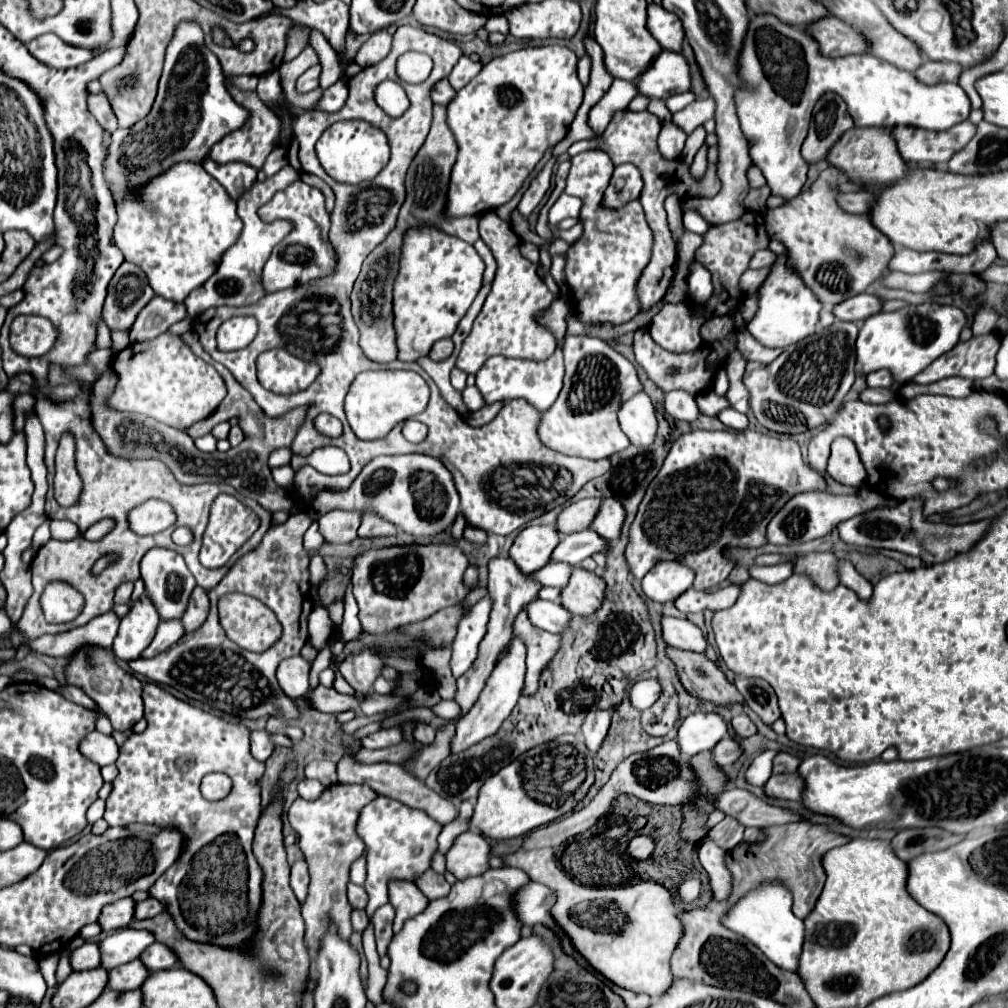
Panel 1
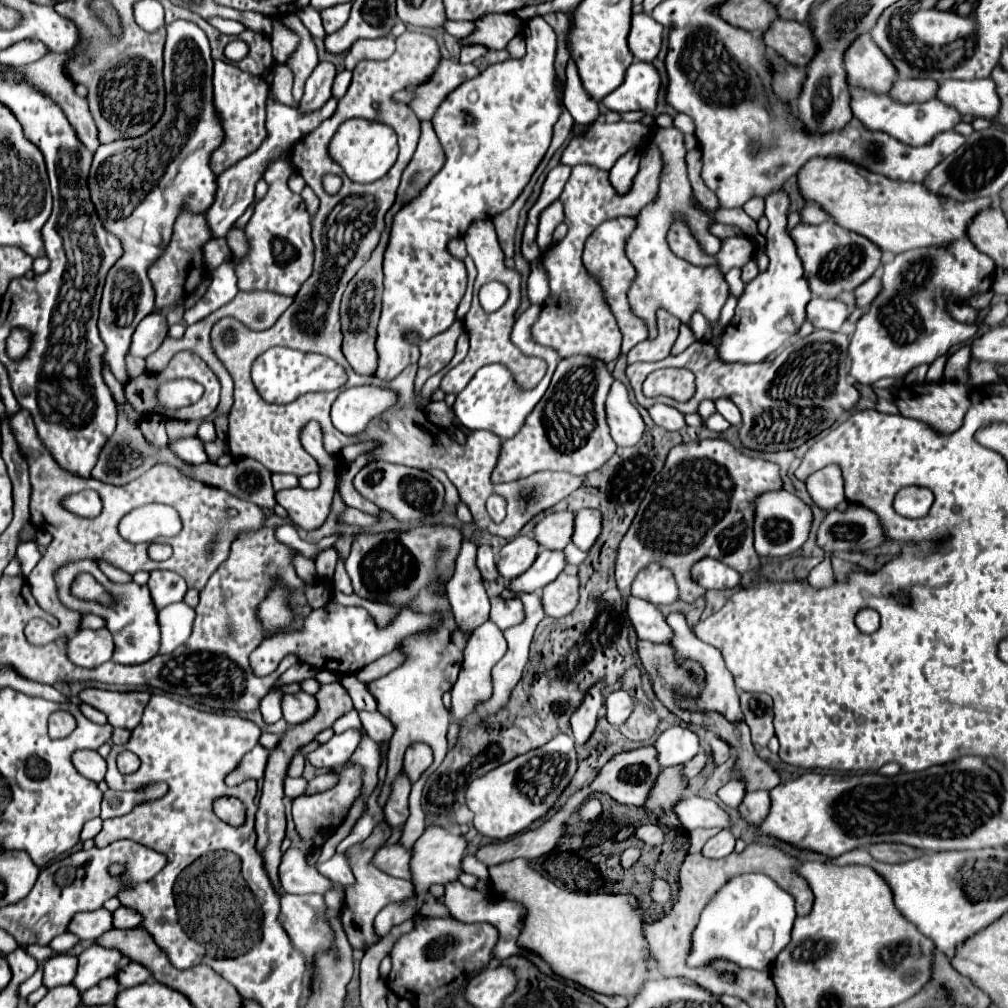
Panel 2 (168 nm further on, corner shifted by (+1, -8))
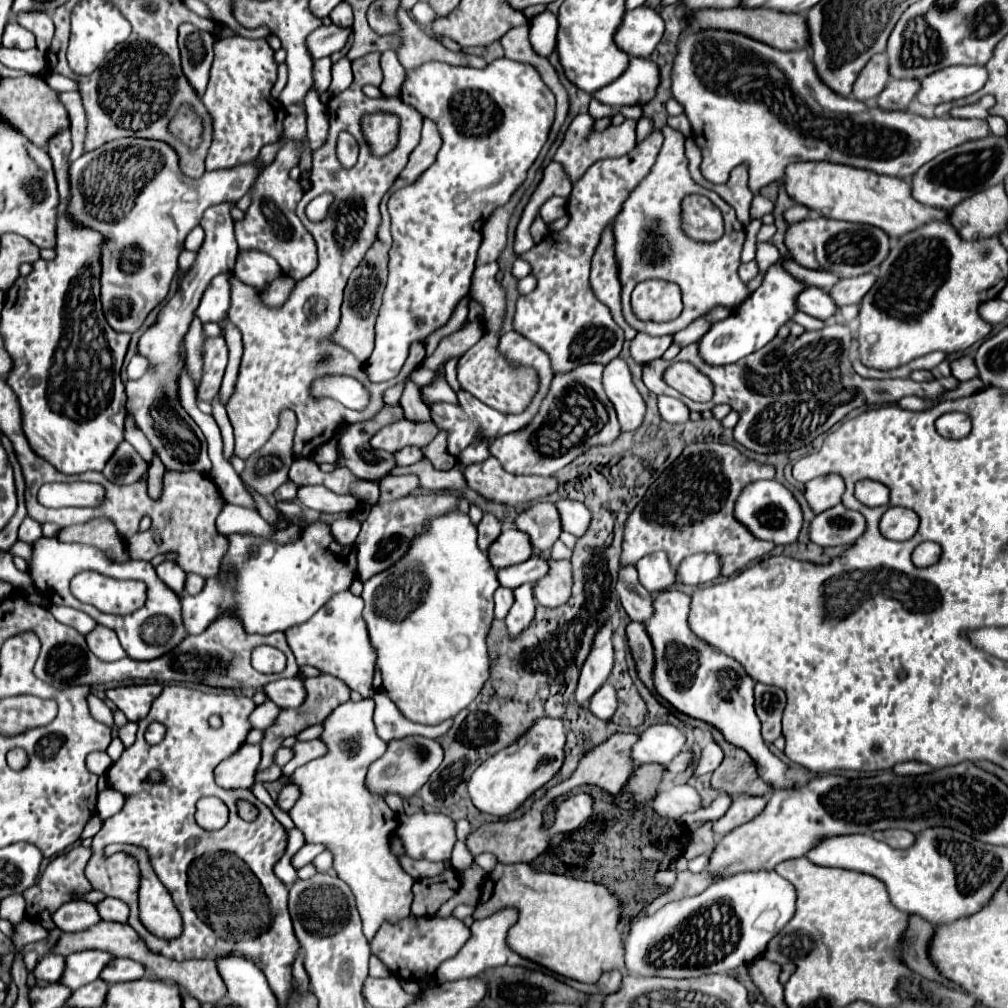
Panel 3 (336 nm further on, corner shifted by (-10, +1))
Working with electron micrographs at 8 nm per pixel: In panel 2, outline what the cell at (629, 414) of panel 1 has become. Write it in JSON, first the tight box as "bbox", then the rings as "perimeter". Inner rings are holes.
{"bbox":[607,381,645,447],"perimeter":[[[615,381],[607,397],[607,423],[611,437],[619,447],[633,447],[645,433],[643,417],[629,399],[629,391],[621,381]]]}

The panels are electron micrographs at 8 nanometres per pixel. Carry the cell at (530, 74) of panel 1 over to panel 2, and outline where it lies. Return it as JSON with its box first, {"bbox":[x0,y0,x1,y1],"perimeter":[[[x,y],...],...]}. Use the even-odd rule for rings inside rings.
{"bbox":[377,17,565,381],"perimeter":[[[535,17],[525,23],[525,43],[527,55],[521,59],[509,59],[497,65],[489,65],[475,79],[459,85],[437,109],[433,117],[435,133],[445,149],[447,161],[443,169],[433,177],[433,181],[423,189],[423,193],[403,207],[393,221],[391,239],[385,251],[385,291],[383,291],[383,311],[377,327],[377,353],[379,367],[377,377],[391,381],[405,367],[419,361],[419,347],[405,345],[405,335],[409,331],[417,333],[423,341],[447,331],[455,323],[457,305],[467,291],[467,267],[461,259],[449,255],[447,243],[453,237],[465,235],[469,225],[477,219],[489,219],[513,205],[521,195],[537,165],[545,157],[553,125],[563,113],[563,93],[565,83],[555,73],[555,33],[545,23],[543,17]]]}

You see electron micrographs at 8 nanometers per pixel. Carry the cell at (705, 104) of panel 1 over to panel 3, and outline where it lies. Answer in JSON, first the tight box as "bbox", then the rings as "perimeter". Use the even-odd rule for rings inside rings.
{"bbox":[614,126,750,336],"perimeter":[[[670,126],[662,128],[664,144],[652,166],[650,174],[634,188],[628,200],[622,204],[620,214],[616,216],[614,230],[614,250],[618,258],[618,280],[622,286],[622,314],[624,320],[638,332],[650,336],[666,336],[676,334],[692,320],[704,316],[716,306],[736,308],[750,294],[746,284],[738,278],[740,252],[744,244],[744,226],[738,222],[734,208],[726,204],[718,194],[698,186],[688,174],[688,158],[684,156],[684,136]],[[688,194],[704,194],[708,196],[722,212],[724,218],[724,236],[716,242],[698,242],[686,236],[682,230],[682,200]],[[644,280],[668,280],[682,288],[682,314],[670,324],[642,322],[632,314],[630,294],[638,282]]]}

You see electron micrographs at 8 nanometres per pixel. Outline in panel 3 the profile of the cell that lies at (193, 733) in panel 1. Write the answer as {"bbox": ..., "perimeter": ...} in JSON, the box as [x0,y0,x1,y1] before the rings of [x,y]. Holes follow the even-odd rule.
{"bbox":[86,686,300,1002],"perimeter":[[[166,686],[162,694],[152,702],[150,714],[138,722],[138,734],[136,734],[136,744],[126,748],[124,754],[116,764],[110,766],[106,780],[108,786],[122,792],[126,796],[124,808],[114,814],[112,818],[104,820],[100,832],[92,840],[92,856],[90,862],[86,864],[86,878],[90,878],[90,886],[94,890],[102,892],[102,852],[108,844],[132,844],[132,846],[142,846],[148,852],[148,858],[152,862],[152,868],[158,876],[158,880],[166,886],[170,892],[178,912],[182,914],[184,920],[184,932],[176,940],[160,940],[146,932],[142,928],[140,920],[128,920],[128,924],[138,932],[138,936],[144,940],[144,944],[156,954],[172,958],[172,960],[190,960],[190,958],[216,958],[216,956],[226,956],[226,954],[238,954],[244,956],[246,960],[254,962],[268,978],[268,984],[272,992],[276,994],[278,1002],[286,1002],[290,992],[292,992],[292,962],[294,956],[300,948],[298,940],[294,938],[294,928],[290,922],[288,914],[288,888],[278,882],[274,876],[274,864],[278,858],[282,858],[284,848],[286,848],[286,832],[284,826],[274,818],[268,806],[264,806],[260,800],[252,796],[250,790],[224,790],[214,784],[214,768],[218,762],[234,754],[246,740],[246,734],[250,732],[248,724],[248,714],[254,710],[254,702],[244,696],[244,694],[204,694],[200,690],[190,690],[184,686]],[[218,714],[222,718],[222,728],[212,730],[208,726],[208,716]],[[150,722],[162,722],[166,730],[166,738],[150,746],[144,740],[144,732]],[[152,770],[162,772],[160,782],[148,780]],[[202,796],[218,796],[226,806],[230,808],[230,820],[222,830],[202,830],[196,820],[196,802]],[[246,800],[254,802],[258,816],[252,822],[246,822],[238,816],[238,806],[236,802]]]}

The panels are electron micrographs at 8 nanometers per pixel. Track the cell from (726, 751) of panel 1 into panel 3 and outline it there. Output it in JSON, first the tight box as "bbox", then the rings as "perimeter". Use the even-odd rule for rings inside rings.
{"bbox":[666,750,692,774],"perimeter":[[[682,750],[682,752],[666,766],[666,772],[670,772],[670,774],[680,774],[680,772],[684,772],[684,770],[688,768],[690,762],[692,762],[692,754],[690,754],[688,750]]]}

